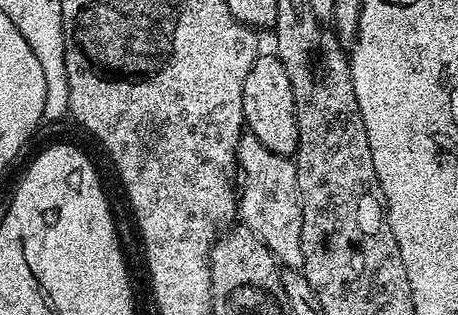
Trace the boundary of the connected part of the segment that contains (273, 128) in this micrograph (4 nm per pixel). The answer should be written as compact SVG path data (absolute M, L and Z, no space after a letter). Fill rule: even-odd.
M264 52L259 58L254 60L254 68L250 68L250 76L246 76L246 80L242 84L242 112L244 113L244 124L247 133L254 135L258 140L262 140L262 144L266 148L270 148L270 152L278 152L289 156L295 155L298 148L298 120L296 119L296 109L294 108L294 92L290 88L290 76L286 76L286 68L282 68L282 60L278 60L275 53Z

